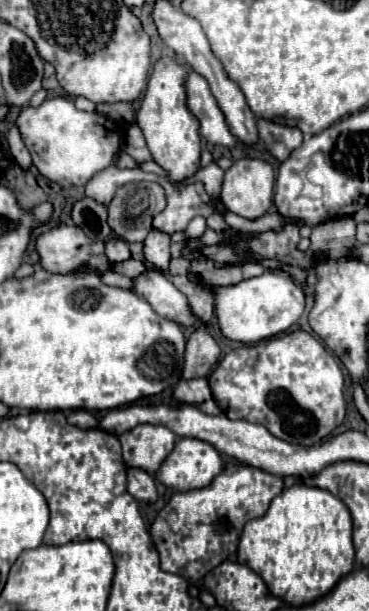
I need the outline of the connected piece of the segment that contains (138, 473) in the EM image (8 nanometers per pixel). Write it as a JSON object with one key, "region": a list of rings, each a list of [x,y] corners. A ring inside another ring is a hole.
{"region":[[[127,469],[127,491],[139,499],[139,501],[155,501],[157,499],[157,489],[153,477],[143,471],[143,469]]]}

